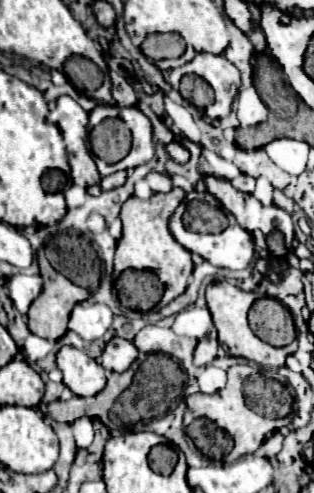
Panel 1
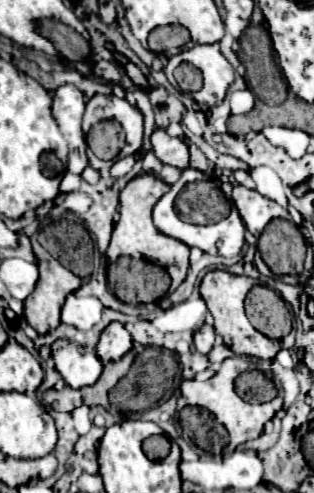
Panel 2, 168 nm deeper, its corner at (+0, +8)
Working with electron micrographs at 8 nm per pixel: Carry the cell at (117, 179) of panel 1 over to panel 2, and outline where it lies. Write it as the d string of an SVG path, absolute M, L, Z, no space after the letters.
M126 156L126 158L120 158L112 168L110 168L110 174L114 176L114 178L122 178L124 174L128 174L130 170L132 170L132 166L134 166L134 162L136 162L136 158L134 156Z

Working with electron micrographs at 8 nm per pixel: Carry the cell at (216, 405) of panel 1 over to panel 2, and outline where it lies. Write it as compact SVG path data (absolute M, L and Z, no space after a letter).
M226 358L226 360L222 362L222 368L220 368L210 380L206 380L206 382L184 380L184 382L180 384L181 395L177 402L177 412L179 413L186 406L199 406L210 410L210 412L216 416L216 420L218 420L220 424L224 424L224 428L226 428L228 434L230 434L230 442L228 442L228 446L226 446L228 452L234 452L234 448L240 446L240 444L244 444L246 440L258 438L260 432L262 432L262 428L264 428L264 424L266 424L268 420L272 420L274 414L282 408L282 396L280 396L280 398L274 398L274 400L270 400L270 402L266 402L266 404L252 406L252 404L246 404L246 402L234 392L234 378L236 378L242 370L246 370L246 366L248 366L246 362L244 362L244 366L240 366L240 358Z

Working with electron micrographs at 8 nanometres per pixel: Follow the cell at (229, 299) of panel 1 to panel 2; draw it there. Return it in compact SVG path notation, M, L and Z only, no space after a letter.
M212 270L202 278L200 284L200 296L206 302L210 314L214 316L214 330L218 336L224 338L224 344L236 352L236 354L244 354L244 356L252 356L252 358L260 358L260 360L270 360L278 354L278 350L282 348L278 340L266 338L264 334L260 334L246 318L244 314L244 298L250 292L252 286L256 286L260 280L250 278L250 276L234 276L230 272L224 270Z

